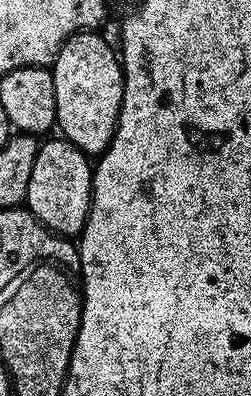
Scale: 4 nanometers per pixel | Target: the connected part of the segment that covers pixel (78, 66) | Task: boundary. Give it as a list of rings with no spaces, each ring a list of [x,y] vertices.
[[[96,30],[77,31],[59,49],[57,58],[51,64],[53,84],[55,85],[56,126],[61,127],[60,134],[74,143],[78,149],[90,157],[100,157],[109,148],[117,128],[117,118],[121,112],[125,73],[118,52]]]

